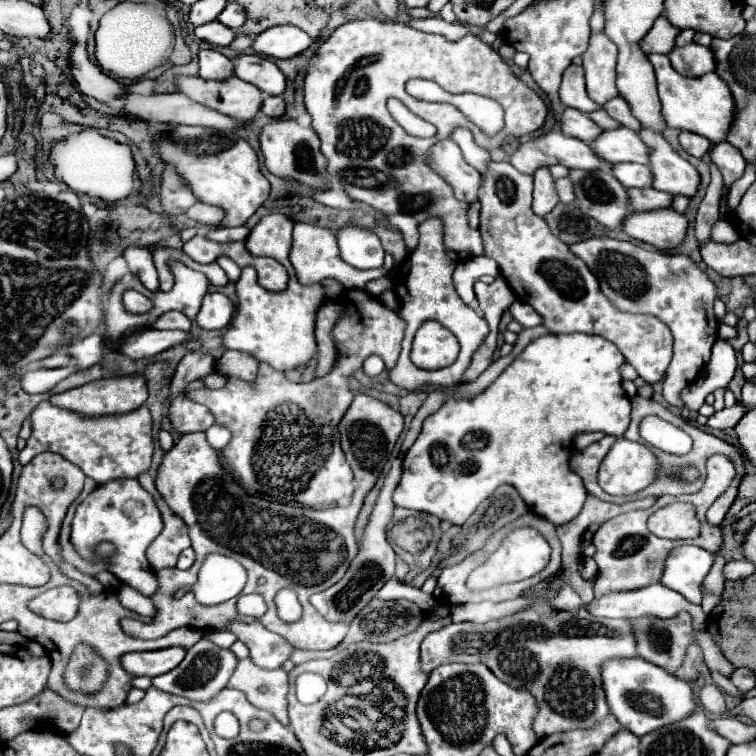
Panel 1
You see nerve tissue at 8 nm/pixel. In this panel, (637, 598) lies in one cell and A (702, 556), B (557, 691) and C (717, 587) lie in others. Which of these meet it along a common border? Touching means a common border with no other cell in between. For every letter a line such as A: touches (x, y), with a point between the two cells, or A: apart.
A: touches (680, 593)
B: touches (602, 616)
C: touches (703, 610)

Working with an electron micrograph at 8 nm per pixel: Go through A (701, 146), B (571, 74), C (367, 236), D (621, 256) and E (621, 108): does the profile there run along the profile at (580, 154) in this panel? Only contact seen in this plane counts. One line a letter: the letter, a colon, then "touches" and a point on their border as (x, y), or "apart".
A: apart
B: apart
C: apart
D: apart
E: apart

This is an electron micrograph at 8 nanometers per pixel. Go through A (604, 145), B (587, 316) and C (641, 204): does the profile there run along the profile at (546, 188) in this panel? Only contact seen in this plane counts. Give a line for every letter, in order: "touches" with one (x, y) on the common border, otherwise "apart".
A: apart
B: touches (532, 200)
C: apart

